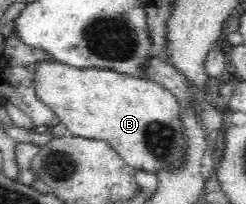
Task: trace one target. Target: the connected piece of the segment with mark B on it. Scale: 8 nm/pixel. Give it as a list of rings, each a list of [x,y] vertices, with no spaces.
[[[55,60],[39,64],[34,83],[36,95],[52,108],[70,135],[107,141],[135,171],[160,175],[185,168],[188,136],[182,106],[163,84],[97,67],[75,68]]]

